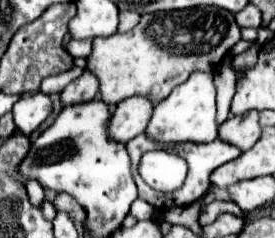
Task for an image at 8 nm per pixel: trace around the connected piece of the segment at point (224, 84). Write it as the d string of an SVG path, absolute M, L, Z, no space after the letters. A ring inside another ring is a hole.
M221 64L215 70L215 86L217 86L217 112L219 112L219 124L227 120L229 116L229 104L231 98L235 94L235 72L231 68L225 68L225 64Z

